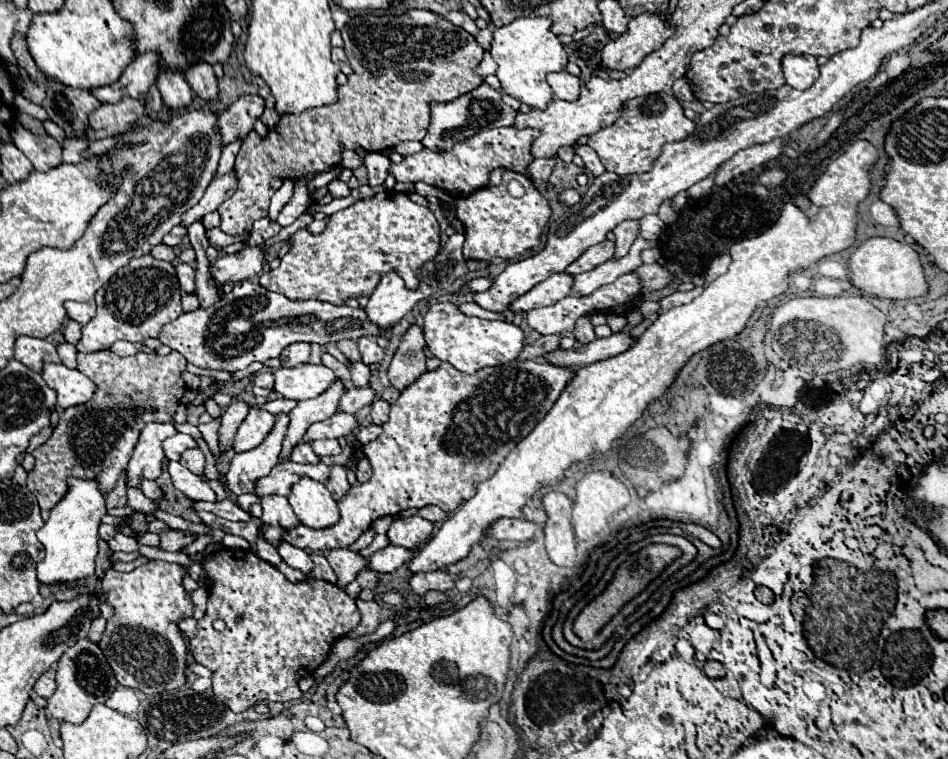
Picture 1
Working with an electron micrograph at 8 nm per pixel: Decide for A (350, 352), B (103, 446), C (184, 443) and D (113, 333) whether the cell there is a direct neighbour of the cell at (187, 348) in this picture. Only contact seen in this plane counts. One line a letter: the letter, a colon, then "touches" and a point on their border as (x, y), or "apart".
A: touches (345, 338)
B: touches (180, 354)
C: apart
D: touches (168, 322)

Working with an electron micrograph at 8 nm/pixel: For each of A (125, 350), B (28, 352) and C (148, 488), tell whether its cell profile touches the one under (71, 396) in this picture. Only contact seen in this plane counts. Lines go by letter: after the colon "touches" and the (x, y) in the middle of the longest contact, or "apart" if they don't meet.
A: apart
B: touches (48, 362)
C: apart

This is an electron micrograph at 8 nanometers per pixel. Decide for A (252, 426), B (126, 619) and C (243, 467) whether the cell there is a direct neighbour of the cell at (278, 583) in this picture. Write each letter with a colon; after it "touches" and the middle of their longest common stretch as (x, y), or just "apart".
A: apart
B: touches (188, 652)
C: apart

